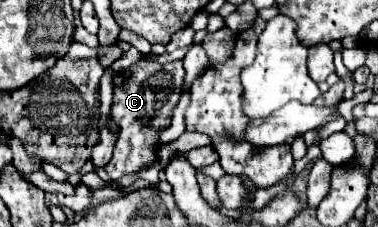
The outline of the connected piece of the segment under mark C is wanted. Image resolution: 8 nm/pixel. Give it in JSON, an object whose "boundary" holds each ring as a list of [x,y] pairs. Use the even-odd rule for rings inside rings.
{"boundary":[[[138,60],[134,66],[122,70],[114,76],[114,120],[120,126],[120,136],[114,148],[112,160],[106,164],[108,176],[118,182],[126,174],[142,170],[150,160],[154,160],[154,148],[160,132],[172,122],[172,110],[180,102],[184,88],[184,68],[182,60],[160,64],[152,60]]]}

